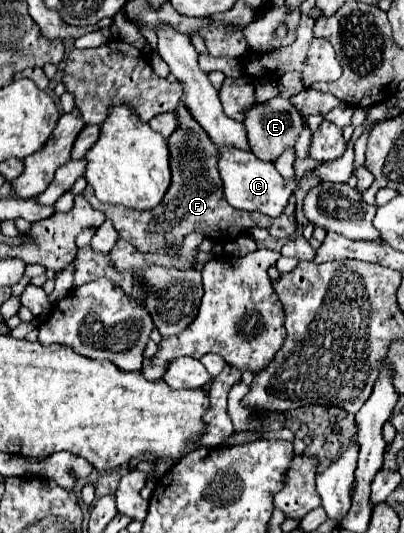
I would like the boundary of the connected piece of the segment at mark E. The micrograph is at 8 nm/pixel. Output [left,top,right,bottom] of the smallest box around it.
[243,96,301,162]

